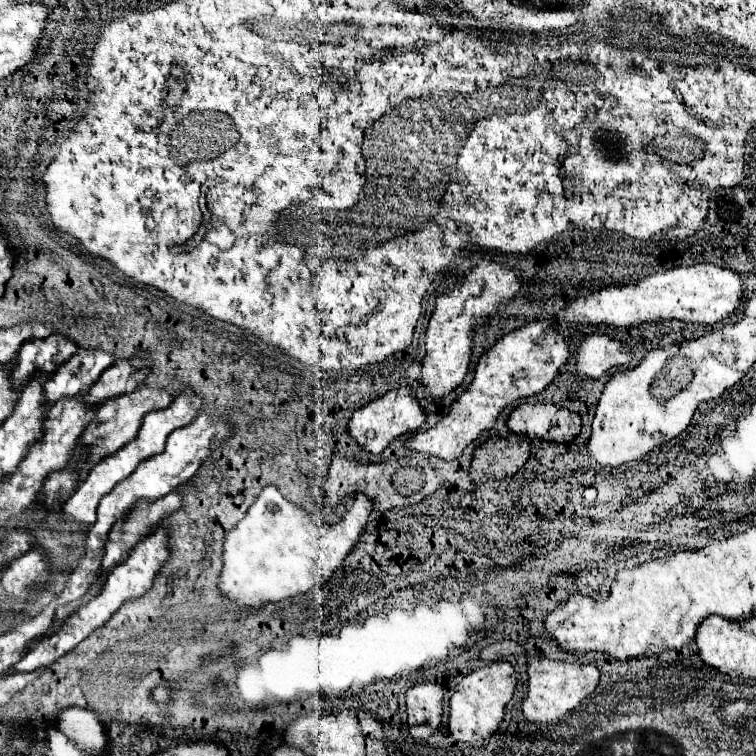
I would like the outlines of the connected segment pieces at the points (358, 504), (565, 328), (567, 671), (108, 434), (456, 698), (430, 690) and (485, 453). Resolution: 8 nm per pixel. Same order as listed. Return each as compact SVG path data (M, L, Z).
M276 486L262 488L246 516L226 536L220 590L234 598L238 608L260 608L264 602L278 602L326 582L354 550L372 510L374 500L356 494L338 522L316 524L306 508L284 498Z
M694 264L656 272L630 286L604 286L596 292L580 294L568 302L556 324L550 324L550 320L534 320L502 336L486 354L480 356L472 384L450 406L448 414L434 428L414 434L408 440L408 448L414 452L434 454L442 460L458 458L470 442L480 438L480 432L494 426L498 414L506 406L518 398L540 394L554 382L570 358L570 338L586 326L634 328L644 322L674 318L692 324L714 324L736 310L742 290L744 282L734 274L734 270L720 268L716 264Z
M536 660L528 664L528 694L522 704L522 712L530 722L556 722L564 720L564 714L574 710L588 694L598 686L600 672L594 666L580 662L562 662L562 660Z
M142 384L140 388L136 388L136 392L128 392L124 396L116 396L112 400L104 400L104 404L100 406L96 420L84 430L84 436L80 438L80 444L96 444L96 452L92 452L92 464L88 464L88 470L102 458L108 456L112 452L116 452L120 446L124 446L126 442L134 440L142 418L146 412L152 410L160 410L166 408L168 404L172 404L172 400L176 398L176 394L172 394L170 388L164 386L152 386L152 384Z
M494 662L492 666L478 668L468 676L464 676L450 698L450 714L448 714L450 734L460 742L474 742L494 734L504 718L504 708L512 698L514 686L516 686L514 668L508 662Z
M418 682L406 692L408 728L412 738L428 738L438 732L442 720L444 688L434 682Z
M524 434L492 436L474 452L470 478L474 482L486 482L488 478L512 478L514 472L530 458L530 448L530 438Z

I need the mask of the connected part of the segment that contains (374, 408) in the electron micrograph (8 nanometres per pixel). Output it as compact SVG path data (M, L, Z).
M398 388L398 390L388 390L384 396L358 408L348 424L348 430L362 448L366 448L372 454L380 454L394 438L408 432L416 432L424 422L426 422L426 412L418 404L414 388Z

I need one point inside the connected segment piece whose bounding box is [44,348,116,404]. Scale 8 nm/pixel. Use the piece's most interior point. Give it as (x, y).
(77, 375)

